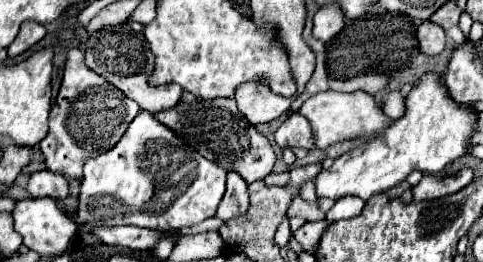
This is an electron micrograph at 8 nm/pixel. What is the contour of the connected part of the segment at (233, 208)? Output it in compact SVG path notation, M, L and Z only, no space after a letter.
M234 171L228 173L228 185L226 185L226 193L220 201L220 207L218 207L218 213L216 217L222 219L222 221L228 221L232 217L238 217L238 215L244 215L250 207L250 201L248 201L248 187L246 187L246 181L236 175Z

